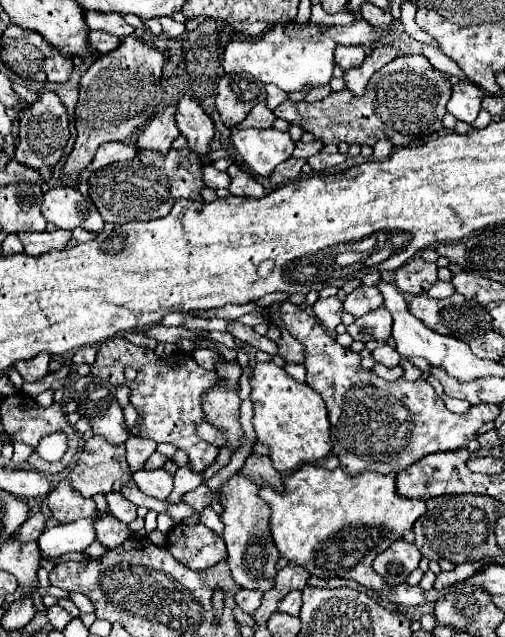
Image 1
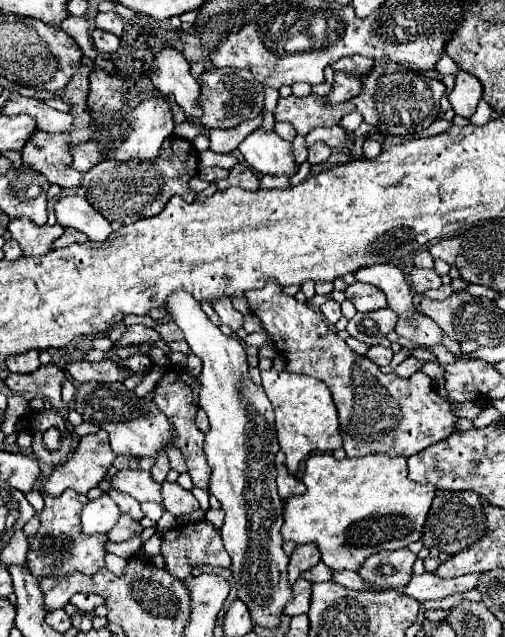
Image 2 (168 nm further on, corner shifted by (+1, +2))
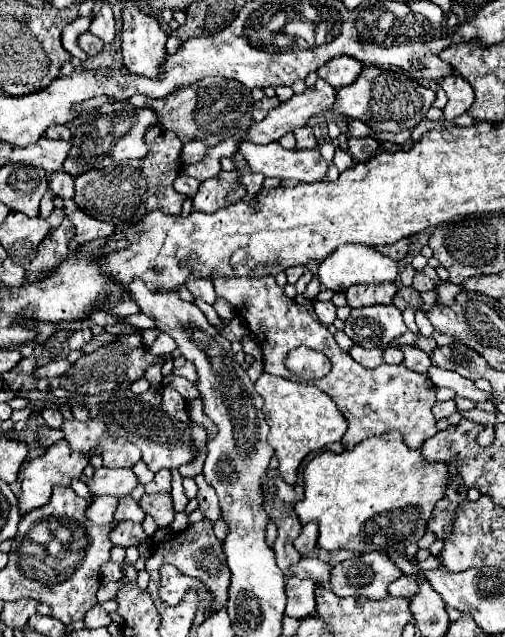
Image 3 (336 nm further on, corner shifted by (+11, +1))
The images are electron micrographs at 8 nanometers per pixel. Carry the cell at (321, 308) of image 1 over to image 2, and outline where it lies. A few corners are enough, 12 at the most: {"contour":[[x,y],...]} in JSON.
{"contour":[[326,300],[320,306],[322,316],[336,324],[340,314],[340,304],[336,300]]}

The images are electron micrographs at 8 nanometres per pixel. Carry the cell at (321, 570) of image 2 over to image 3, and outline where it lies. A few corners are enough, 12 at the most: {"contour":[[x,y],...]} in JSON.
{"contour":[[266,469],[264,511],[278,525],[272,547],[284,573],[294,563],[292,541],[302,529],[294,505],[300,485]]}

